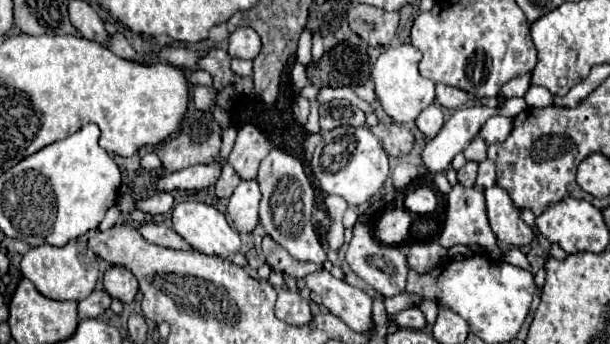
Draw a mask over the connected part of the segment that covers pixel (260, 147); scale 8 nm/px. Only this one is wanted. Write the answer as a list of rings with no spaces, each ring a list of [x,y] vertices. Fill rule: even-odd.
[[[243,125],[237,131],[237,139],[227,163],[239,173],[241,179],[255,179],[259,163],[269,155],[269,139],[257,131],[253,125]]]

